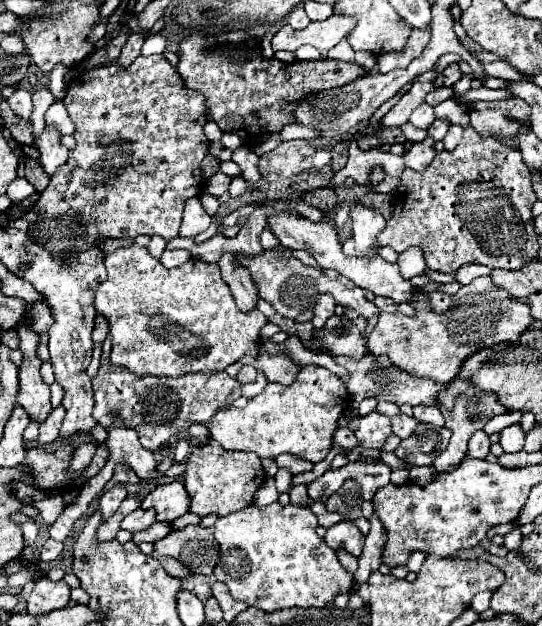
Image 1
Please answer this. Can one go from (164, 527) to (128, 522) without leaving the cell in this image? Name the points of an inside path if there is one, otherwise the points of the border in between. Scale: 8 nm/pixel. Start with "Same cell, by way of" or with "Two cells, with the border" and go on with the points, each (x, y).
Two cells, with the border (133, 535), (136, 532), (147, 530), (156, 521)

